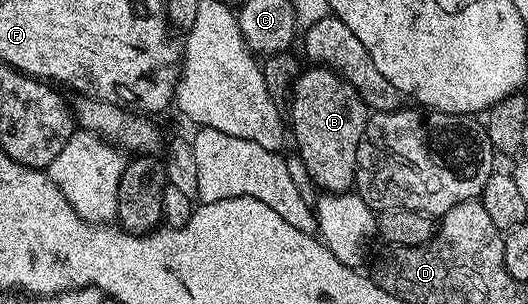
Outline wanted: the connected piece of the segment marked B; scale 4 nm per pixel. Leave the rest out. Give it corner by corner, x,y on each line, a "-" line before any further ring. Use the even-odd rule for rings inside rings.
314,65
310,68
312,69
307,68
301,72
290,92
288,119
291,134
292,131
294,133
295,150
306,165
309,177
317,188
323,192
347,192
353,188
356,179
357,147
360,144
356,140
356,123
368,123
370,108
360,99
353,85
345,81
333,68
323,65

